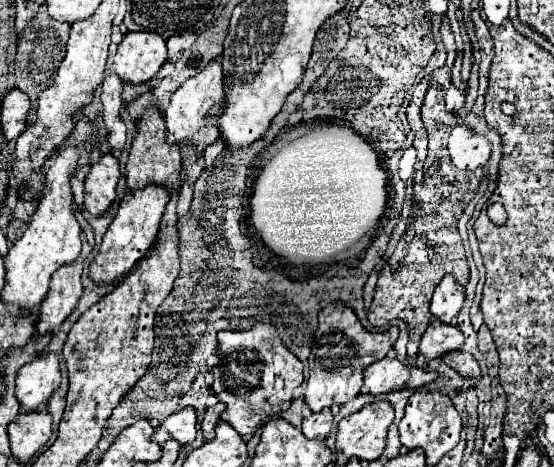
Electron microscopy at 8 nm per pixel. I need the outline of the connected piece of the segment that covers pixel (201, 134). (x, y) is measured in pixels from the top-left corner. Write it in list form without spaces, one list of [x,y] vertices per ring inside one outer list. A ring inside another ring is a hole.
[[[210,60],[208,66],[188,78],[170,98],[168,108],[164,110],[166,118],[166,128],[168,128],[168,142],[180,142],[180,140],[192,140],[196,146],[196,154],[202,154],[208,144],[212,144],[218,138],[218,126],[216,122],[208,122],[206,116],[212,106],[224,104],[226,102],[226,92],[224,92],[224,74],[222,74],[222,64],[220,60]]]

